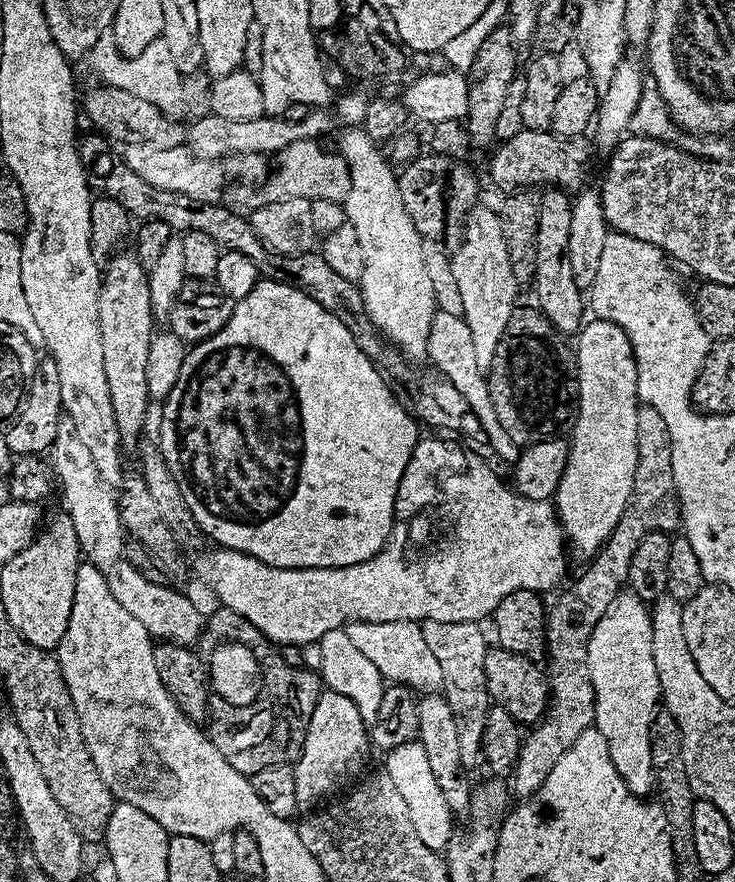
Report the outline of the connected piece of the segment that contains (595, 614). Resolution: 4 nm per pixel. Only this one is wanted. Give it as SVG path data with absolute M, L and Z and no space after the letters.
M641 403L638 407L638 462L634 466L634 486L628 499L628 505L620 525L613 530L604 547L587 561L588 569L561 594L556 600L556 605L549 607L544 622L544 648L548 652L548 668L546 664L546 679L550 689L548 707L544 709L544 715L535 721L536 729L523 737L520 753L516 759L516 766L511 773L510 792L513 797L531 798L533 794L546 782L546 778L552 775L552 770L558 758L578 742L578 734L582 734L596 722L596 695L594 694L594 682L590 678L590 666L588 665L588 647L590 646L590 634L594 634L594 626L598 626L600 619L610 610L615 602L616 595L625 587L628 578L630 558L638 546L640 538L648 532L675 533L681 527L680 495L676 493L674 482L674 462L672 461L672 443L670 442L670 430L666 426L662 414L654 410L654 406Z

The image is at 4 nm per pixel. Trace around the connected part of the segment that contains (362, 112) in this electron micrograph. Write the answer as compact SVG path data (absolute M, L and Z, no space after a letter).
M344 92L337 95L334 100L336 108L334 113L326 106L318 106L309 109L306 117L299 122L290 122L283 116L275 117L267 114L250 122L231 121L230 118L222 118L221 115L210 112L208 116L198 119L186 132L186 146L188 150L200 159L218 160L230 154L254 153L263 156L266 152L278 154L286 146L296 141L318 140L322 134L328 134L335 130L337 124L341 128L349 128L363 125L366 118L366 110L369 109L371 95L364 92Z

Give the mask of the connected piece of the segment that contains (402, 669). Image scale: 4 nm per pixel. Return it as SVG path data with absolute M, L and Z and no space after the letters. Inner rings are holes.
M354 620L347 625L354 646L378 666L380 675L385 681L396 686L403 686L415 690L420 694L440 692L443 686L441 667L434 658L433 651L426 646L423 630L417 621L386 621L370 622ZM417 688L417 689L416 689Z

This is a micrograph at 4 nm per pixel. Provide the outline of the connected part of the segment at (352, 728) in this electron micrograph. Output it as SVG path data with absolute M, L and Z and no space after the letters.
M331 690L323 691L316 699L305 725L303 746L297 755L299 758L293 763L295 798L297 805L302 808L317 805L314 803L335 787L344 786L352 779L355 781L363 773L362 768L370 753L368 726L354 702Z

